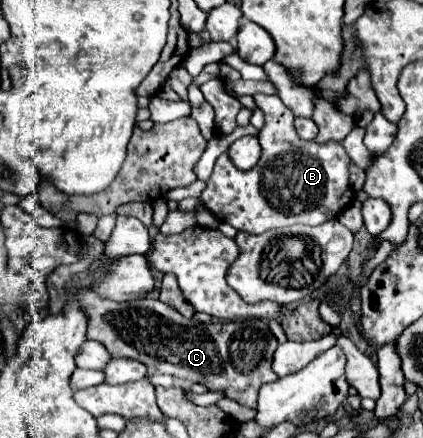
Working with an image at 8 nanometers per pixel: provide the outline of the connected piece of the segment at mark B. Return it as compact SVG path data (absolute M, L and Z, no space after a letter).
M255 94L253 98L257 108L265 112L265 130L259 132L263 156L255 168L243 172L233 166L227 154L221 154L201 194L203 206L221 222L249 234L293 224L317 226L335 218L353 202L353 188L349 186L351 158L345 148L339 142L315 144L301 140L293 126L293 112L279 96Z

